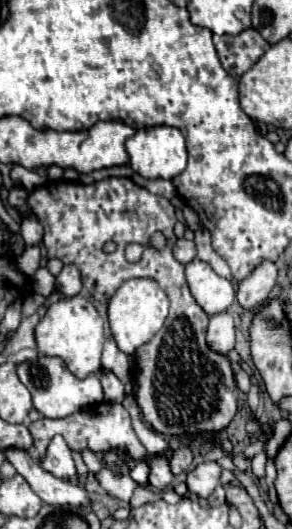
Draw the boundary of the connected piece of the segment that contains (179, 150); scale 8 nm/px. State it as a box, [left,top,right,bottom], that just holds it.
[125,126,187,180]

